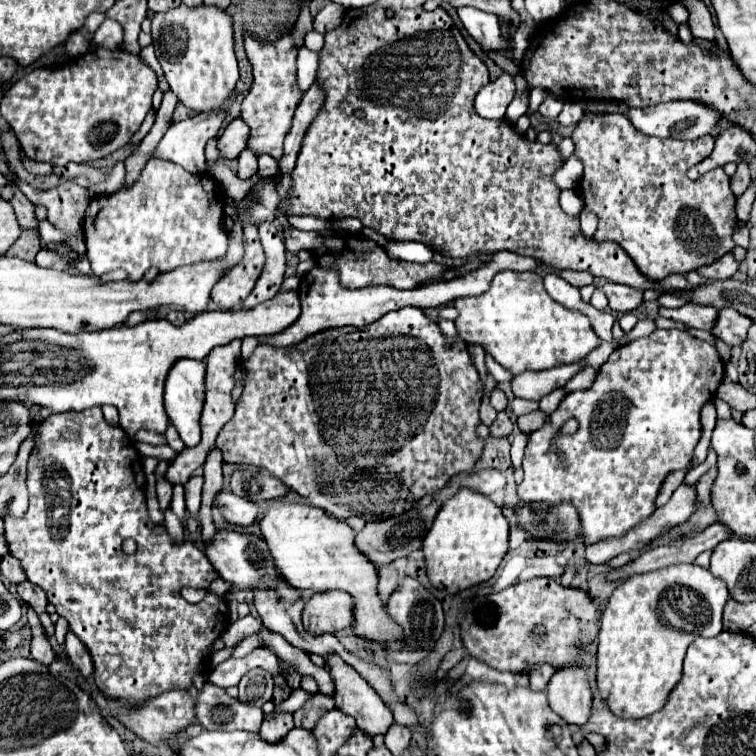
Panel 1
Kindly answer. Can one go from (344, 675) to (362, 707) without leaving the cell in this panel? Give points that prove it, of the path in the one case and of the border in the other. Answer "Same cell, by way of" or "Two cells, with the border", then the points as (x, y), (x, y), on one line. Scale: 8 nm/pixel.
Same cell, by way of (347, 693)

